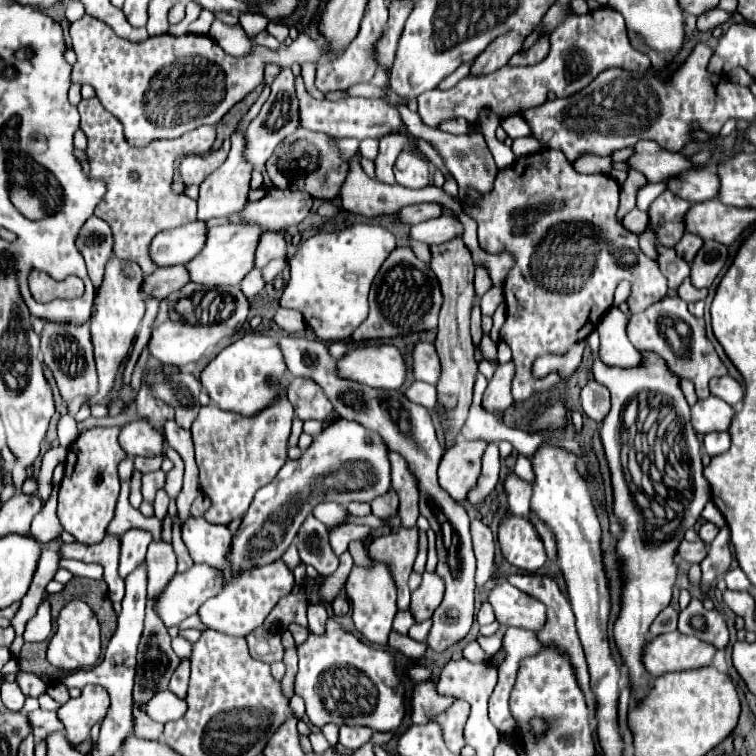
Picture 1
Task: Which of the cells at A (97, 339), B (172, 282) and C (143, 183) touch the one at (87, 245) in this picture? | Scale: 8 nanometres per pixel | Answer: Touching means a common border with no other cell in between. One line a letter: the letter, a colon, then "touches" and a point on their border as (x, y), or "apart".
A: touches (103, 270)
B: apart
C: touches (109, 230)

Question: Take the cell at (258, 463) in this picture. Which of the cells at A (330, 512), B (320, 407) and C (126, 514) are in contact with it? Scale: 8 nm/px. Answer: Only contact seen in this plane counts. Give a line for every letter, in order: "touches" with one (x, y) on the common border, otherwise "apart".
A: apart
B: touches (290, 403)
C: apart

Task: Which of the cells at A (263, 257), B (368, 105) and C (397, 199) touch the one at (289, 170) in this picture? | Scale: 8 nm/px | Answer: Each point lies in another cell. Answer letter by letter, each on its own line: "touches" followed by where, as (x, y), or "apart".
A: apart
B: touches (317, 131)
C: touches (344, 178)

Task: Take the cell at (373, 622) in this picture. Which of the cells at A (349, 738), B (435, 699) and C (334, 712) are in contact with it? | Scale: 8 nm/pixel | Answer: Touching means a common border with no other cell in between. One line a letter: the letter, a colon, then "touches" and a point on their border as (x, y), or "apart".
A: apart
B: apart
C: touches (374, 644)

